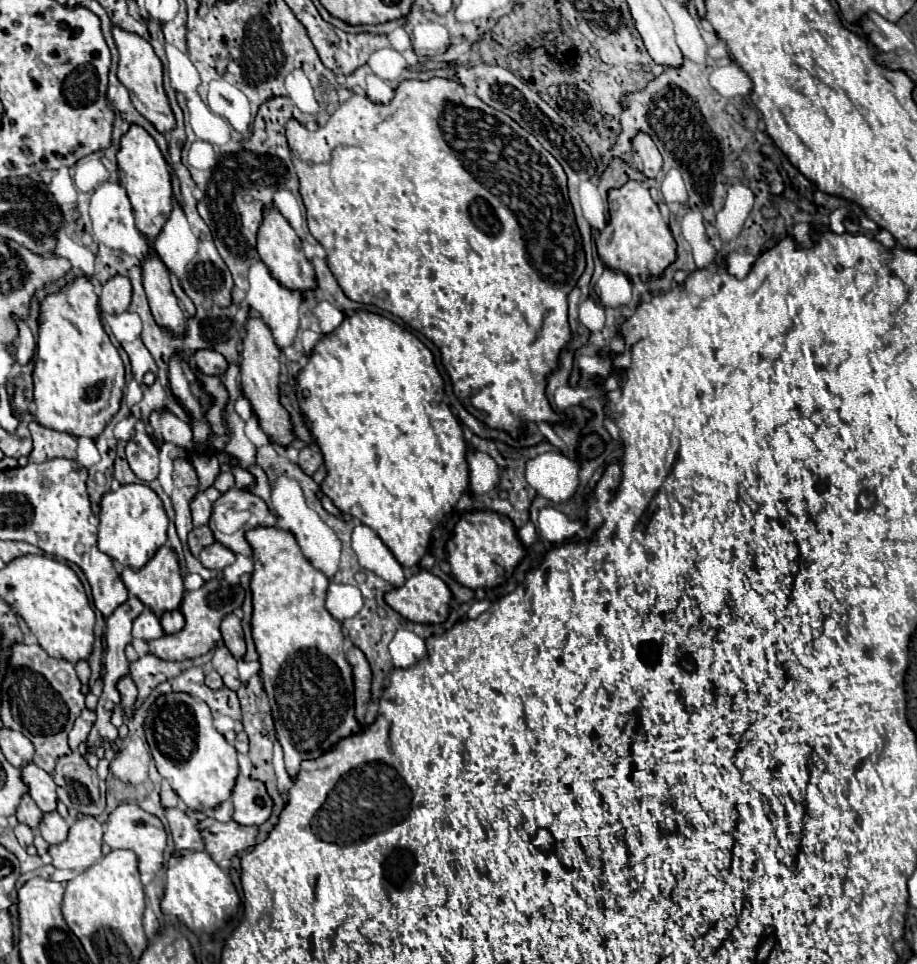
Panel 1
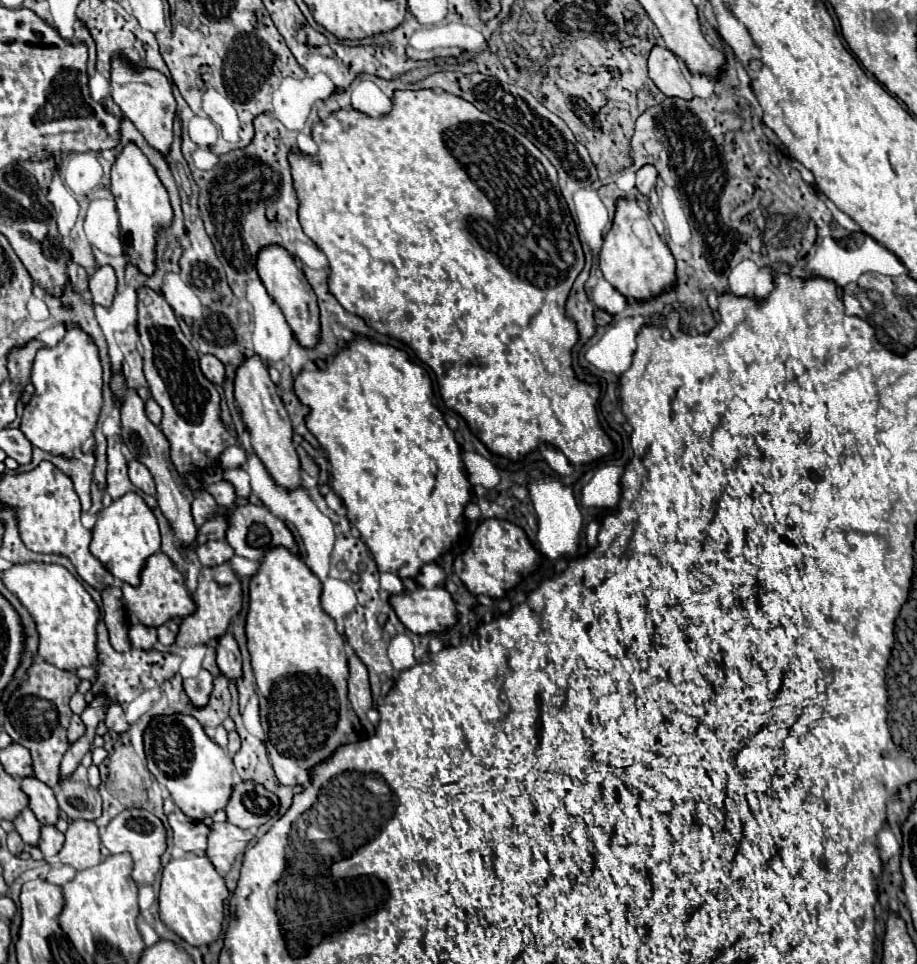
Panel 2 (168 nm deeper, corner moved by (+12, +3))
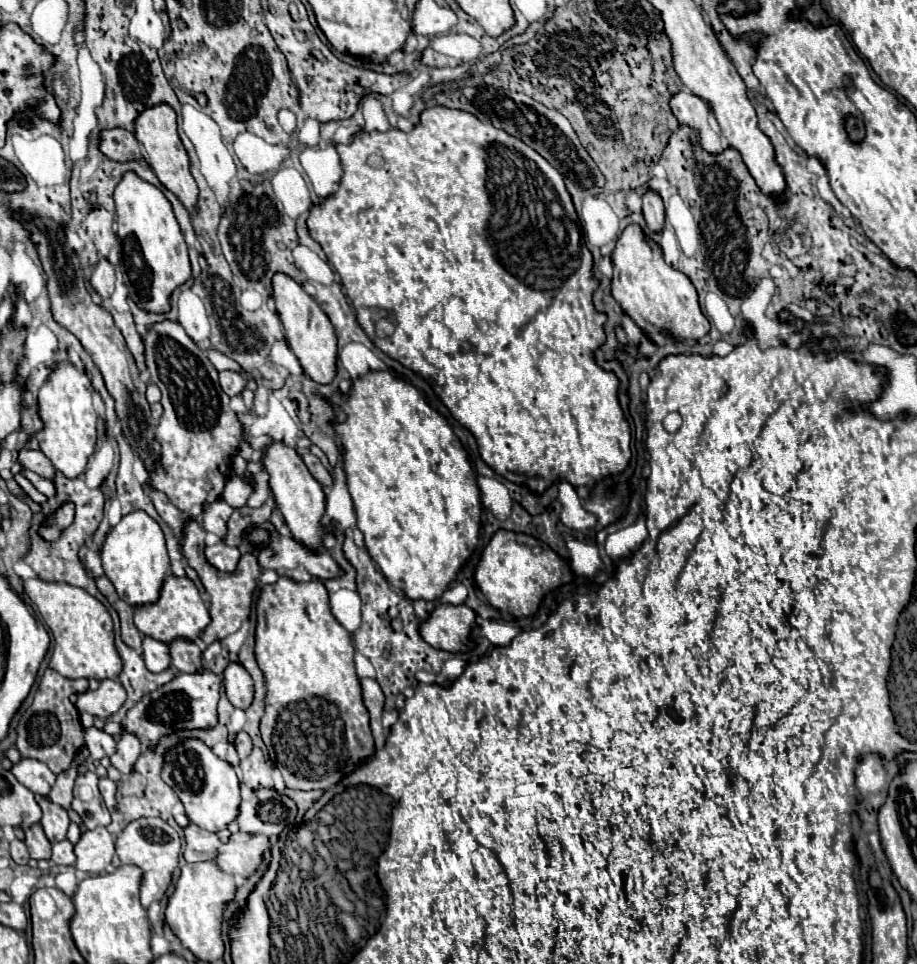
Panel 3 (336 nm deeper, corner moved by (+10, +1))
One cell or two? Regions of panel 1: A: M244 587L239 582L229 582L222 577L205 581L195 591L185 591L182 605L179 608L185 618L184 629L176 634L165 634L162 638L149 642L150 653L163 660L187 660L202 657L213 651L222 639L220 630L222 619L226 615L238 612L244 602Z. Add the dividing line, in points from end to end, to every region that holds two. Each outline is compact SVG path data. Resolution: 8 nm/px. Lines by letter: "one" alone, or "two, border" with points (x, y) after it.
A: one

